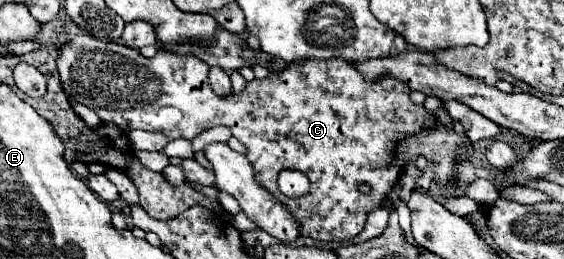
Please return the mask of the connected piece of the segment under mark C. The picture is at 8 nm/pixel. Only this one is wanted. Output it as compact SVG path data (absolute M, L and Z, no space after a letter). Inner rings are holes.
M77 35L73 37L71 41L63 43L59 47L59 55L57 55L57 69L59 69L59 77L61 77L61 87L63 87L63 93L67 95L69 101L75 101L75 103L81 103L81 105L87 105L89 109L95 109L95 113L99 113L99 117L103 119L103 123L111 123L123 131L127 129L143 129L143 131L159 131L163 135L167 135L169 139L193 139L197 137L201 131L205 129L211 129L211 127L217 127L217 125L227 125L231 127L233 131L233 137L237 137L245 149L247 149L247 159L251 161L253 165L253 175L255 175L255 181L259 185L263 185L279 203L283 203L291 215L297 219L299 223L299 231L301 235L305 237L311 237L311 239L319 239L319 241L347 241L351 237L355 237L363 225L365 225L365 219L367 215L377 209L383 201L383 197L389 193L389 189L397 183L403 167L411 161L415 161L419 155L425 155L425 159L429 161L435 161L437 163L437 169L435 169L435 179L441 183L441 185L447 185L453 177L453 165L457 161L457 157L465 151L465 147L469 145L469 139L467 137L461 137L457 135L453 129L445 129L437 117L429 115L423 105L415 105L411 99L409 99L409 87L401 81L401 79L395 79L395 77L389 77L389 75L383 75L379 79L373 79L369 81L367 77L363 77L363 73L357 71L355 63L347 61L347 59L309 59L309 61L295 61L295 63L289 63L283 71L279 73L269 73L269 77L265 79L253 79L247 83L245 91L241 95L231 95L231 97L219 97L211 91L209 87L209 77L207 77L207 71L209 71L209 65L203 63L201 59L197 59L195 55L175 55L171 51L157 51L155 57L147 59L143 57L137 49L131 49L131 47L125 47L121 43L113 43L113 41L101 41L101 39L95 39L91 35ZM281 169L297 169L297 171L303 171L309 181L311 181L311 191L299 199L289 199L285 197L279 189L277 189L277 175ZM361 185L371 185L371 195L363 195L359 191Z

